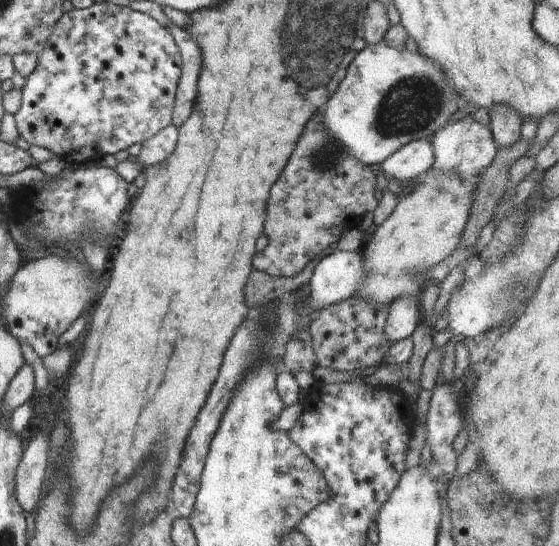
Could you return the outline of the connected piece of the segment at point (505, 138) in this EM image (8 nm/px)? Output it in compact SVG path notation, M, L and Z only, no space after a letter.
M494 105L494 109L489 112L489 129L493 133L493 139L499 149L512 147L520 136L520 126L522 117L520 113L510 107L510 105Z

